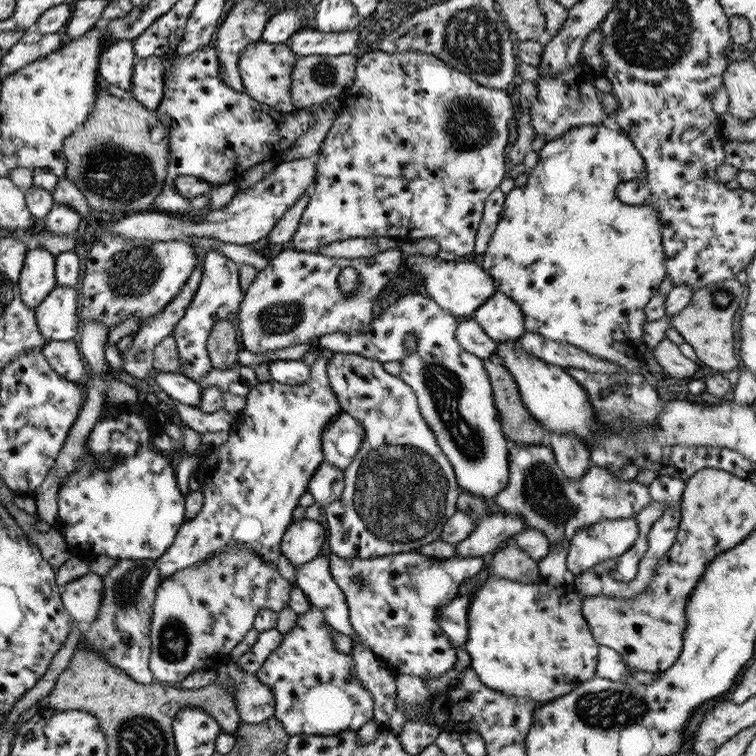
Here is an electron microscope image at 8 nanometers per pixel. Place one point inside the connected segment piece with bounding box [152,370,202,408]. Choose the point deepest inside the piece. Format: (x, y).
(177, 386)

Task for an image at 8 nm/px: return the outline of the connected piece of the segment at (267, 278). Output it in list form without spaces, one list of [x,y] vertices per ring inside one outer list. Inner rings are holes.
[[[289,246],[279,249],[275,256],[269,259],[266,269],[260,271],[252,285],[245,290],[240,304],[237,317],[244,349],[254,353],[266,353],[306,344],[314,337],[362,330],[373,320],[374,302],[378,299],[378,294],[402,274],[403,260],[400,248],[386,250],[372,257],[352,259],[327,258],[320,254],[298,252]],[[348,268],[355,269],[363,277],[352,295],[344,295],[339,288],[340,274]]]

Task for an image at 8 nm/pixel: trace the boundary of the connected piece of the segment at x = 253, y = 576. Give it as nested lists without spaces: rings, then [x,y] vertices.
[[[232,545],[226,551],[216,553],[216,556],[211,556],[202,565],[180,569],[160,581],[152,605],[149,656],[150,670],[160,684],[180,682],[196,670],[216,668],[222,660],[230,657],[232,648],[253,627],[260,610],[279,612],[289,606],[293,586],[280,575],[277,565],[266,561],[258,551],[246,545]]]

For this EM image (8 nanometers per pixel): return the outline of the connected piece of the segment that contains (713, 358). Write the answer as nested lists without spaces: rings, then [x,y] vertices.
[[[736,279],[712,282],[694,291],[688,305],[671,318],[671,326],[680,332],[686,344],[692,346],[701,364],[706,364],[720,374],[729,373],[738,366],[738,358],[734,352],[732,319],[740,308],[742,296],[743,285]]]

